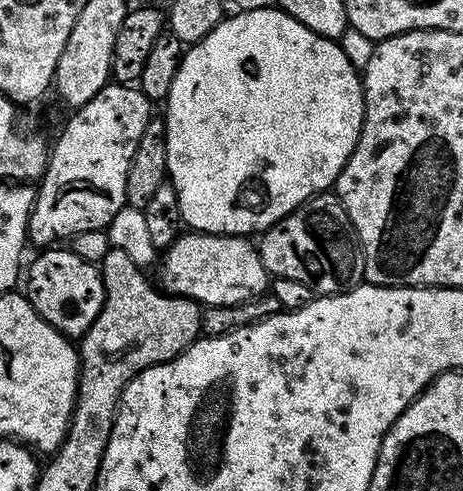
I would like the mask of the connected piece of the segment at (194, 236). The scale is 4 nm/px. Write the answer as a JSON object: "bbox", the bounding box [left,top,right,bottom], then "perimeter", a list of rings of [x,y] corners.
{"bbox":[160,230,271,307],"perimeter":[[[186,230],[178,235],[174,243],[164,248],[160,256],[162,283],[160,286],[170,295],[181,295],[184,299],[191,299],[205,307],[246,303],[249,299],[264,296],[270,286],[271,276],[263,265],[260,250],[249,243],[252,242],[248,238],[239,235],[208,235],[205,231]]]}

